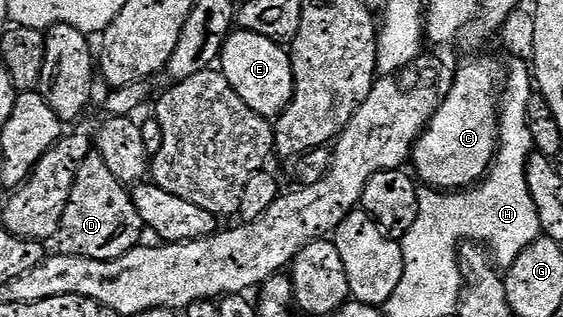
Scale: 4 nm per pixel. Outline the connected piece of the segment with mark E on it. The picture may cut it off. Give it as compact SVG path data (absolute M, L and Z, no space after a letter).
M234 30L225 37L225 45L221 47L221 59L219 61L219 70L231 82L235 94L255 110L255 114L266 118L276 118L289 107L293 100L293 61L290 53L285 52L278 41L271 38L263 38L263 34L251 34L244 30Z

